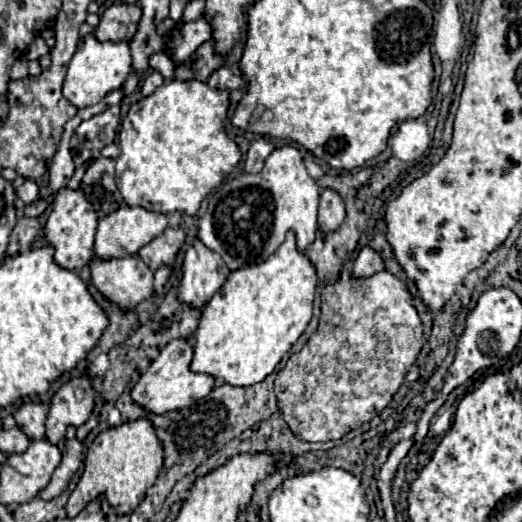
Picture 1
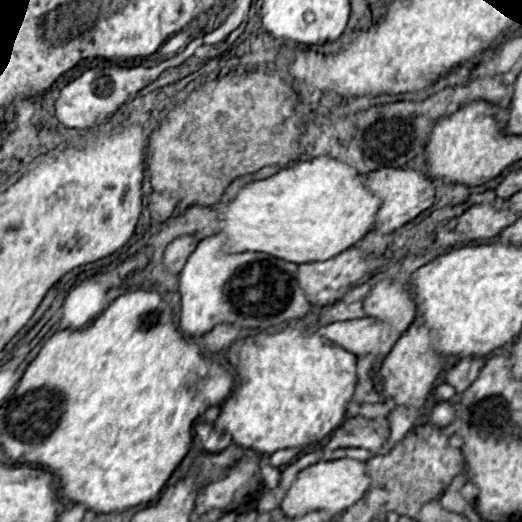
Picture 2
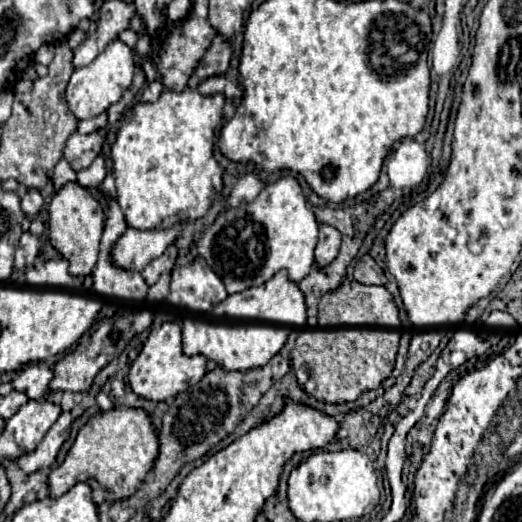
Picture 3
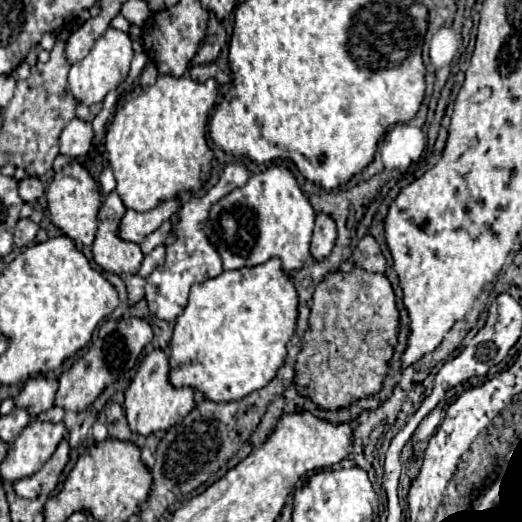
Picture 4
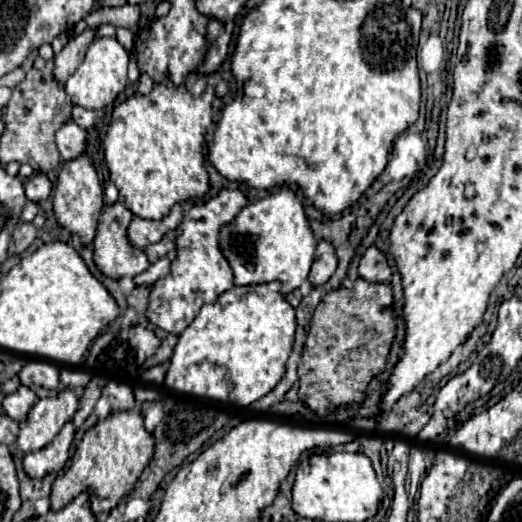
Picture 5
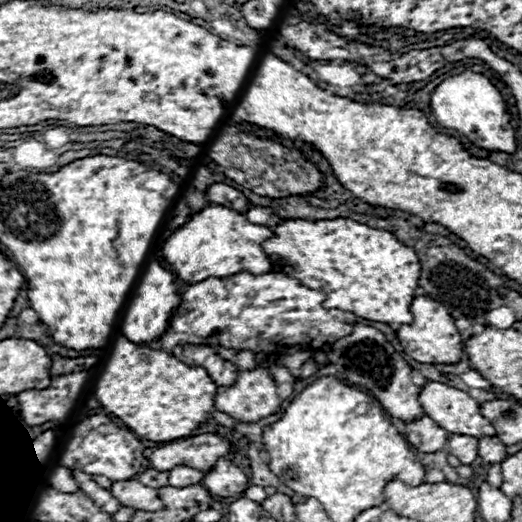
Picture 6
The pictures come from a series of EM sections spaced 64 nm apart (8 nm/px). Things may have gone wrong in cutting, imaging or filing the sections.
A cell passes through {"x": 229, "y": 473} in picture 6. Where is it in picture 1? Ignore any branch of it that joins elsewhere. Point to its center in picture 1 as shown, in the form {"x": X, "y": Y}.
{"x": 28, "y": 192}

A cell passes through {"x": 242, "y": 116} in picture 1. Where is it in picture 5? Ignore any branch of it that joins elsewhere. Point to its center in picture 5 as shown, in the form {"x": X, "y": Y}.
{"x": 330, "y": 85}

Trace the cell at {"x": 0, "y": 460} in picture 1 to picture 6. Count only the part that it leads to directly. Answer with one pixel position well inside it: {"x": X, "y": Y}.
{"x": 492, "y": 449}

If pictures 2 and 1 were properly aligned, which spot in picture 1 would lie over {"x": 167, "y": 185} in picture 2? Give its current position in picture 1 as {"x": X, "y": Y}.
{"x": 372, "y": 280}

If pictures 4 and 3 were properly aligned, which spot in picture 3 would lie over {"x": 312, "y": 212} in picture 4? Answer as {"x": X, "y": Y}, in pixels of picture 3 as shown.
{"x": 314, "y": 228}

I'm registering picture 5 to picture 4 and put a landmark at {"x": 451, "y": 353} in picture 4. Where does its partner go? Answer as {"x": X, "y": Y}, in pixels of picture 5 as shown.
{"x": 454, "y": 368}

